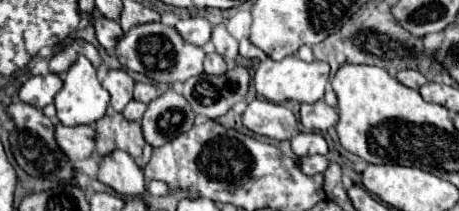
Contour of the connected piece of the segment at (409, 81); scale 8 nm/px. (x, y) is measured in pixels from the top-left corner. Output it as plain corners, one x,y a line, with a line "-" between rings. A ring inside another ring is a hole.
411,69
399,71
399,73
395,75
395,79
397,79
399,83
403,83
405,87
411,87
411,89
419,89
419,87
421,87
421,73
411,71

